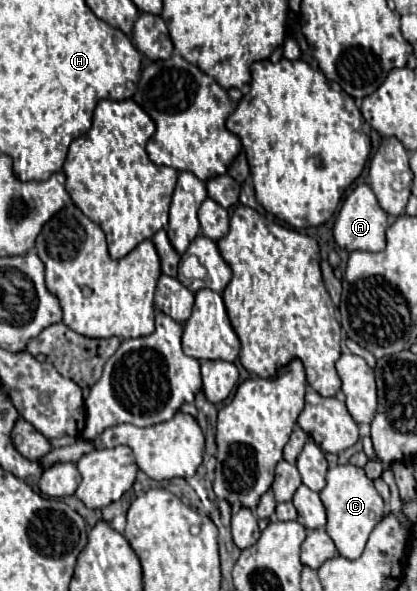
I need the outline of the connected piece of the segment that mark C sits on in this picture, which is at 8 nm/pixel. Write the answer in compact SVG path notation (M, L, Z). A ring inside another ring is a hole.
M351 464L335 466L327 472L327 486L321 490L321 500L327 508L327 534L335 542L339 556L357 560L363 554L371 532L385 516L385 502L375 490L373 480L367 478L363 468Z

